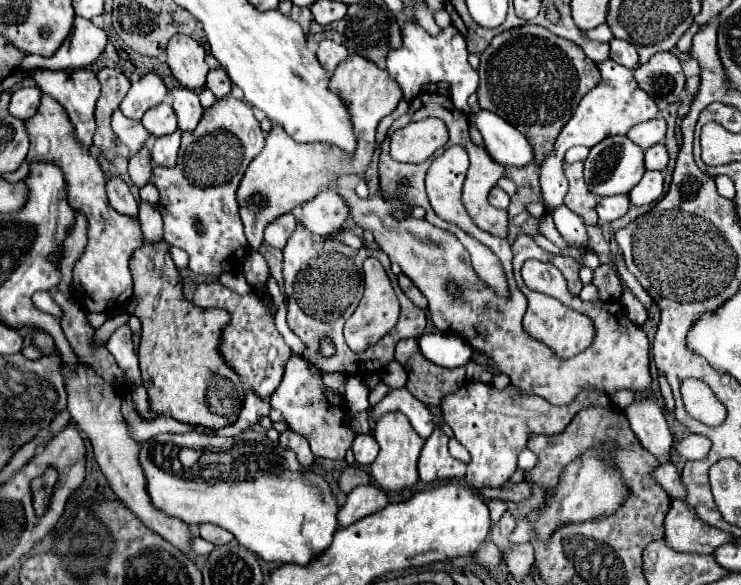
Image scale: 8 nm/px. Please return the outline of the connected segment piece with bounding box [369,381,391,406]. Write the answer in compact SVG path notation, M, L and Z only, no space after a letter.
M383 381L379 382L374 389L371 390L369 395L369 404L374 406L378 404L388 393L391 391L390 387Z

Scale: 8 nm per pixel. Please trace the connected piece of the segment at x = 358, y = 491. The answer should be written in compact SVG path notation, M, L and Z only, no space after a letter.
M360 485L352 489L346 497L346 503L338 511L338 525L348 527L354 521L372 515L388 505L386 493L376 485Z

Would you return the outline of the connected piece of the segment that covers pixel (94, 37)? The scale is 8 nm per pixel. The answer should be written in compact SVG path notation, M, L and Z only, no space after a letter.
M74 17L74 25L66 41L60 45L60 49L52 57L38 57L34 55L32 63L30 59L24 59L22 67L42 67L50 71L60 69L82 69L94 63L106 45L106 33L104 29L96 27L90 19Z

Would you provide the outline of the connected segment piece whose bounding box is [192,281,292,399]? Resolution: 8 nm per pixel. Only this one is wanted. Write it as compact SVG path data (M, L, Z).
M218 281L214 283L200 283L194 289L192 303L198 307L220 307L230 313L228 325L222 329L222 339L220 339L220 355L224 357L226 365L236 371L240 377L244 389L252 389L258 397L270 399L270 395L276 391L276 387L282 381L284 365L292 355L292 349L284 343L282 335L278 333L274 325L274 315L276 309L268 307L266 299L258 291L250 293L234 293L226 287L222 287Z

